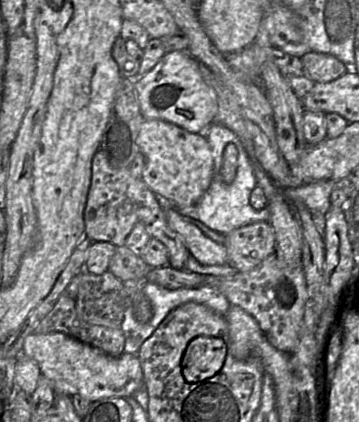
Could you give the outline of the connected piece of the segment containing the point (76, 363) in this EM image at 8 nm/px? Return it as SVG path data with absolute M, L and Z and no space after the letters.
M62 332L31 334L26 337L22 355L34 360L57 395L80 395L94 402L103 398L129 398L143 386L144 377L136 354L112 357Z

